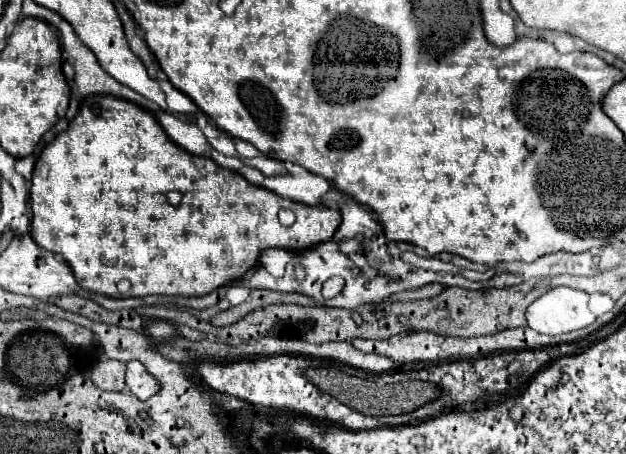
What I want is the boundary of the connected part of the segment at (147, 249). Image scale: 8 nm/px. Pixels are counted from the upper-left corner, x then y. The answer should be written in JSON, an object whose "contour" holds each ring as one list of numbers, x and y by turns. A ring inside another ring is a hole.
{"contour":[[91,95,81,101,79,113,69,121,69,127,41,151,33,169,29,197,33,211,31,237,35,243,61,255,71,265,83,289,107,297,123,297,117,291,121,279,131,283,127,297,207,295,221,285,241,279,253,269,261,249,307,249,315,243,329,241,341,223,337,209,295,203,273,191,251,185,245,177,219,167,213,159,195,157,181,147,177,149,147,109,111,95],[93,103,101,107,99,115,91,113,89,107],[173,189,183,193,179,207,171,207,165,199,165,193],[279,209,291,209,295,213,295,223,291,227,279,223]]}

